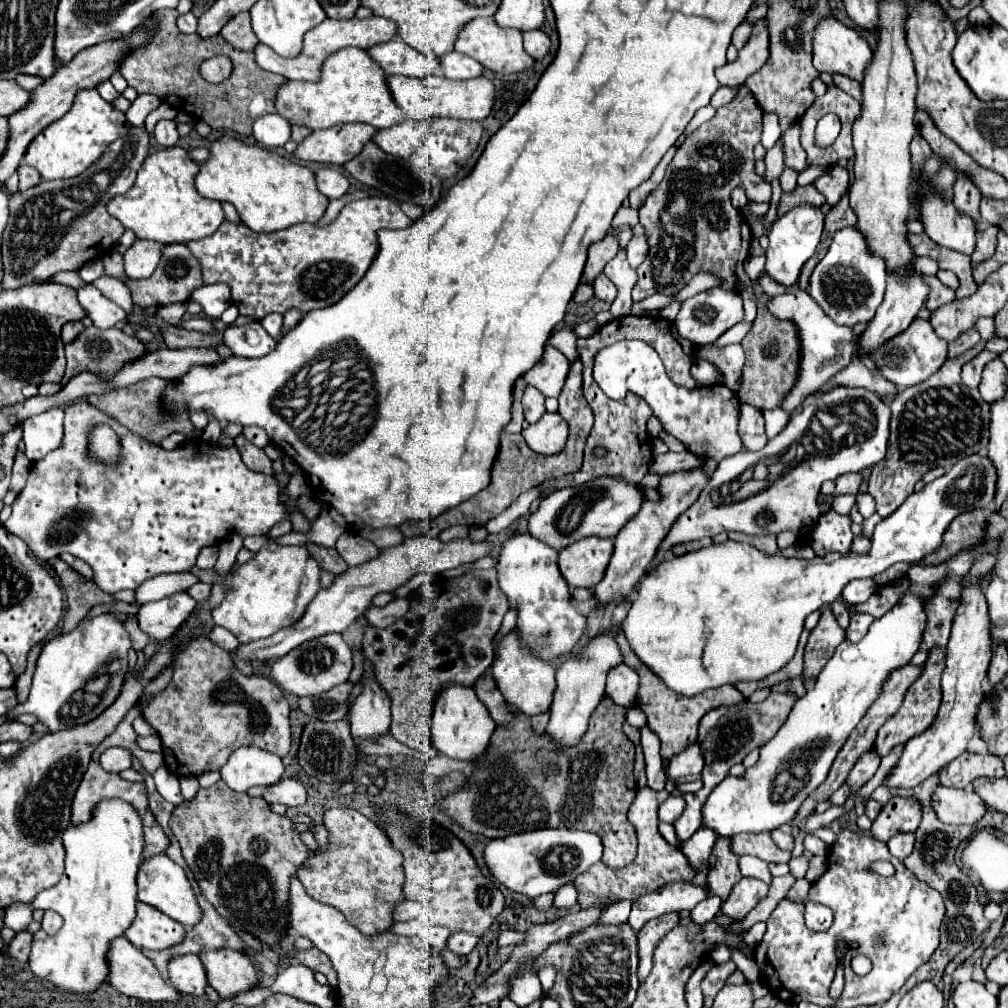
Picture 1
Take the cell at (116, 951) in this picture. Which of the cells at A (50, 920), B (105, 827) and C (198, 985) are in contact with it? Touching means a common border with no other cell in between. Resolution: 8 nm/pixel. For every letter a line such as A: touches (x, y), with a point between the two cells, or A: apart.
A: apart
B: touches (107, 955)
C: touches (174, 987)

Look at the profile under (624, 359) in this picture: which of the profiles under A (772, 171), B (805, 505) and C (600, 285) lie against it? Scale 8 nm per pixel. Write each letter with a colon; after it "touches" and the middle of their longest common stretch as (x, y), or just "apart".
A: apart
B: touches (730, 456)
C: apart

